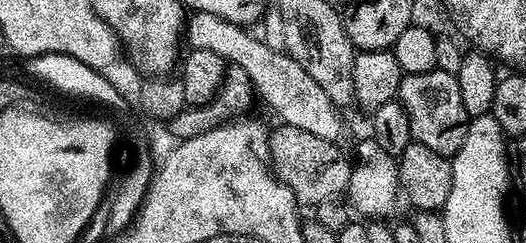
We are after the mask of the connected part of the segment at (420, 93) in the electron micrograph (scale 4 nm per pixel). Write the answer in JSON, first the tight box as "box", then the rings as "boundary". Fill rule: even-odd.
{"box":[397,68,471,159],"boundary":[[[439,68],[426,73],[406,73],[397,88],[397,97],[407,111],[407,119],[411,119],[413,140],[423,143],[423,147],[431,147],[431,151],[439,151],[439,155],[452,159],[459,147],[463,147],[463,139],[467,135],[471,120],[467,107],[463,107],[456,76]]]}

